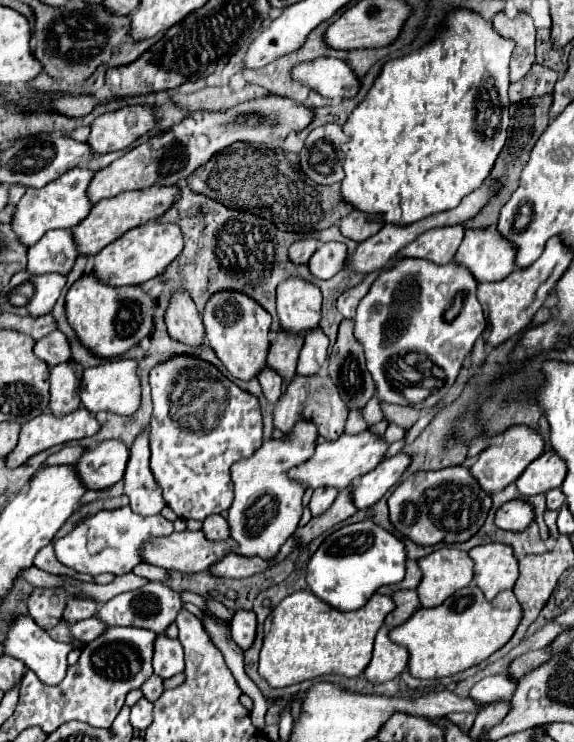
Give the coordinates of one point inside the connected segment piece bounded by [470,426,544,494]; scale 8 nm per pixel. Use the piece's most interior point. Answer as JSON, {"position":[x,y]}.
{"position":[501,463]}

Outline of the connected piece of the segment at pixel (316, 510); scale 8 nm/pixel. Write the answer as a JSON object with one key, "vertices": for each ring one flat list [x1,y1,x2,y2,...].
{"vertices":[[324,486,324,488,314,490,314,496,312,496,310,504,308,504,312,516,318,516,318,514,326,512,326,508,330,508,330,504,336,500,336,496,338,496,338,488]]}

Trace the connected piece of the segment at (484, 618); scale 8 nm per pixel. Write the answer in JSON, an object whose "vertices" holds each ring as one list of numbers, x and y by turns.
{"vertices":[[466,586,440,606,418,608,402,626,390,630,390,640,408,650,408,672,414,678,448,678,500,650,512,638,518,620,520,604,512,590,504,590,488,602,478,586]]}

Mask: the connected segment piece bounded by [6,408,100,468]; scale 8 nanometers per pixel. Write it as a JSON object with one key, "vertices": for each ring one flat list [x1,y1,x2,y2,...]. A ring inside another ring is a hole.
{"vertices":[[78,408,74,410,72,414,68,416,52,416,52,414,42,414,42,416,36,416,32,420,28,420,24,426,22,426,22,432,20,432,20,440,18,440,18,446,6,456,6,466,8,468,16,468,20,464,24,464,30,456,42,452,42,450,48,450,50,446,56,446,56,444,64,444,64,442,70,442,70,440,80,440,80,438,86,438,86,436,94,436,96,432,100,430,100,422,94,418,94,414,90,414,86,408]]}

